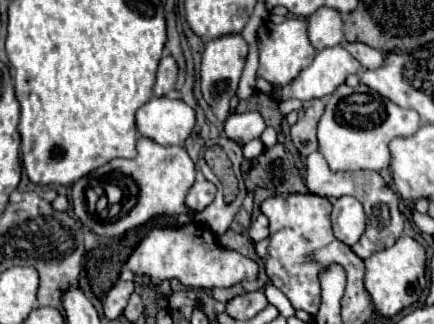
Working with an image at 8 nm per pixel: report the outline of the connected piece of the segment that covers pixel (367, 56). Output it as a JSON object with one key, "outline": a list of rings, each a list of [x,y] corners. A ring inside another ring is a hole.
{"outline":[[[345,41],[343,47],[345,47],[365,69],[377,69],[377,67],[381,67],[381,63],[383,63],[383,53],[377,51],[377,49],[373,49],[373,47],[369,47],[369,45],[365,45],[365,43],[361,43],[361,41],[353,41],[353,43]]]}

